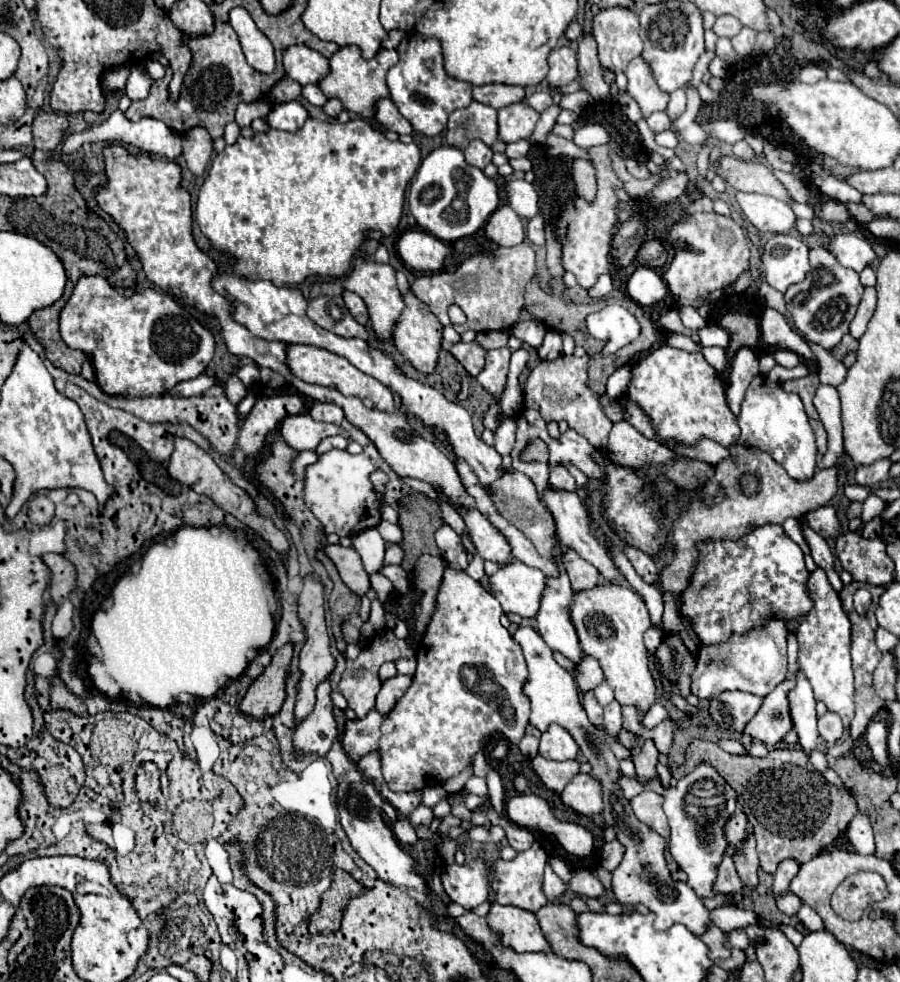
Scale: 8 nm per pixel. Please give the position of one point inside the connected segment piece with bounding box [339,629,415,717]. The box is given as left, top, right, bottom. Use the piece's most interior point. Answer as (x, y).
(359, 685)

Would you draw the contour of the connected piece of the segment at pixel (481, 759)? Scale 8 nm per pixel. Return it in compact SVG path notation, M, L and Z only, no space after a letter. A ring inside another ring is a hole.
M477 753L477 755L475 755L475 763L473 763L473 775L477 775L477 777L487 777L489 769L491 769L491 767L489 767L485 755L483 755L483 753Z

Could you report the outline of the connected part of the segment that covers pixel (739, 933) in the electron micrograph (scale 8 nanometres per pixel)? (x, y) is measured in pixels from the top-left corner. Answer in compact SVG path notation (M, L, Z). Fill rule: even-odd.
M737 929L737 931L733 931L733 933L729 935L729 943L731 943L733 947L737 947L737 949L741 949L741 951L745 953L747 947L749 947L749 937L745 935L743 929Z

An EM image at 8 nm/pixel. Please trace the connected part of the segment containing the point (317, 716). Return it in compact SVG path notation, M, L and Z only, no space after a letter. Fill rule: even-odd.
M327 679L317 687L315 709L295 729L293 751L297 759L305 759L311 753L317 753L319 757L327 755L333 745L333 739L339 735L331 709L331 685Z

